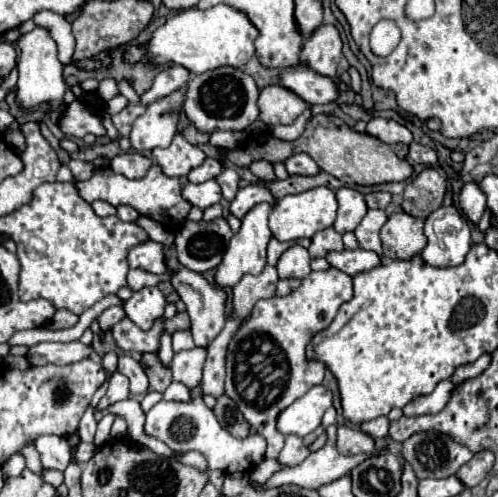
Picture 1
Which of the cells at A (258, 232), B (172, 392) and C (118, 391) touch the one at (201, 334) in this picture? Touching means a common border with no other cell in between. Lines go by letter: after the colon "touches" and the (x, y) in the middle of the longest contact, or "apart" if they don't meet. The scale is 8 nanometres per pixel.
A: touches (219, 286)
B: apart
C: apart

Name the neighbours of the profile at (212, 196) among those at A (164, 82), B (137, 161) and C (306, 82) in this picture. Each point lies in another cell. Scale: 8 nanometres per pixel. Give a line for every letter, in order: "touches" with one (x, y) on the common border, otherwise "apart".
A: apart
B: apart
C: apart

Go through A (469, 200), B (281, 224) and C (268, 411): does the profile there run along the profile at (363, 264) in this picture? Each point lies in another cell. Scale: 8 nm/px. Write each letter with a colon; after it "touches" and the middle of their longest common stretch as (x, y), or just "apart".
A: apart
B: apart
C: touches (341, 270)

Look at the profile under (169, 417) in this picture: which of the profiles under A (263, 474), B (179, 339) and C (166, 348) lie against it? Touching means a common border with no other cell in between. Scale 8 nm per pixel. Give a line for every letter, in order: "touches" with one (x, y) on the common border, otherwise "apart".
A: touches (257, 464)
B: apart
C: apart

